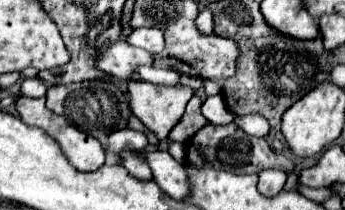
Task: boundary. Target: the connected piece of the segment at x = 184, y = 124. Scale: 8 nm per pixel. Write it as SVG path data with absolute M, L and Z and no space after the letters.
M194 95L194 97L190 99L188 107L186 107L184 117L178 121L178 125L176 125L176 127L170 131L170 135L168 135L172 141L184 143L184 141L192 139L192 137L194 137L194 133L196 133L196 131L200 131L200 129L208 123L208 121L202 117L200 107L202 107L202 101L200 101L200 97L198 97L198 95Z

